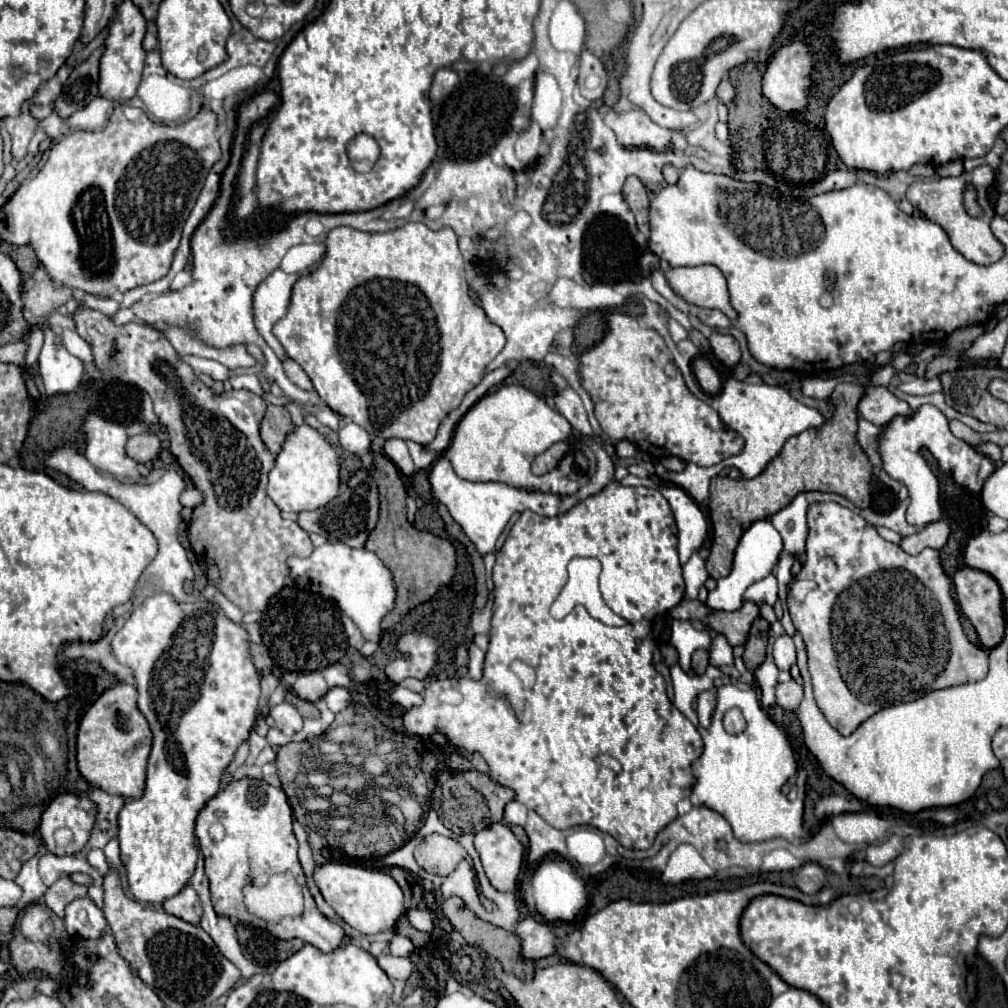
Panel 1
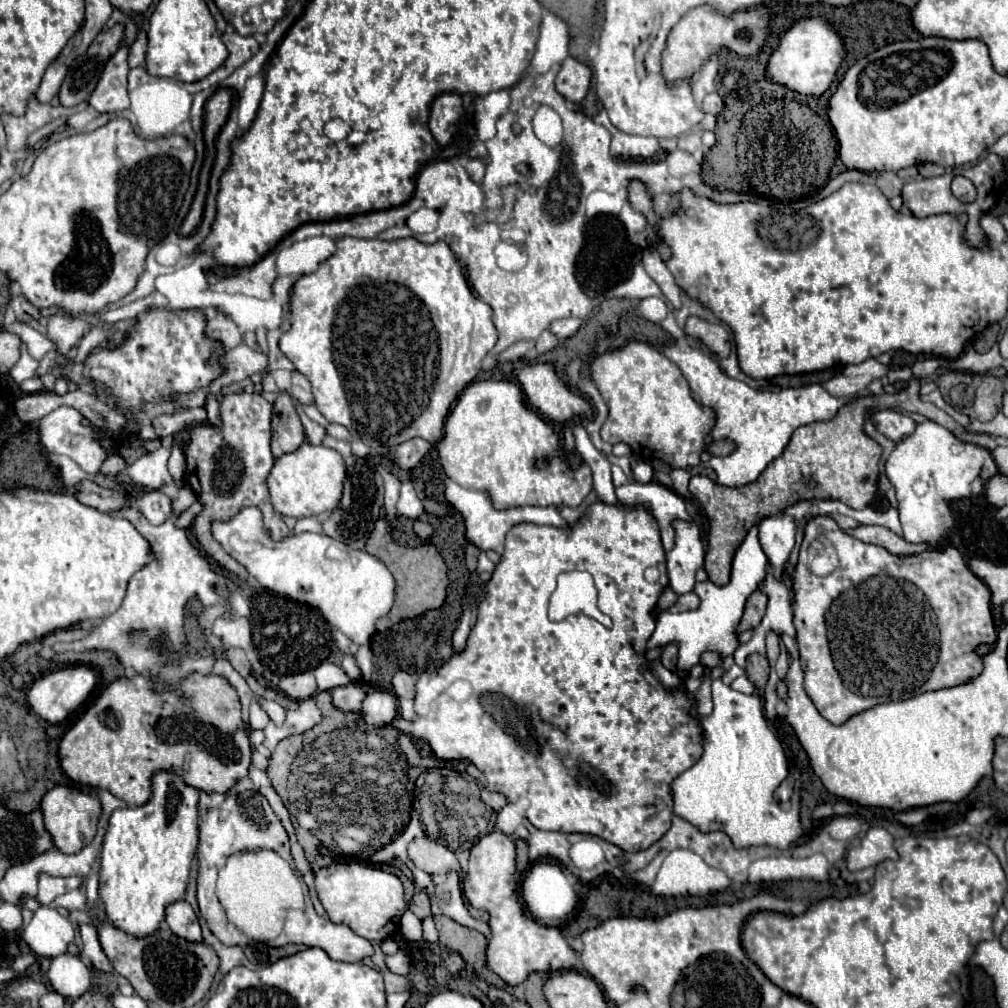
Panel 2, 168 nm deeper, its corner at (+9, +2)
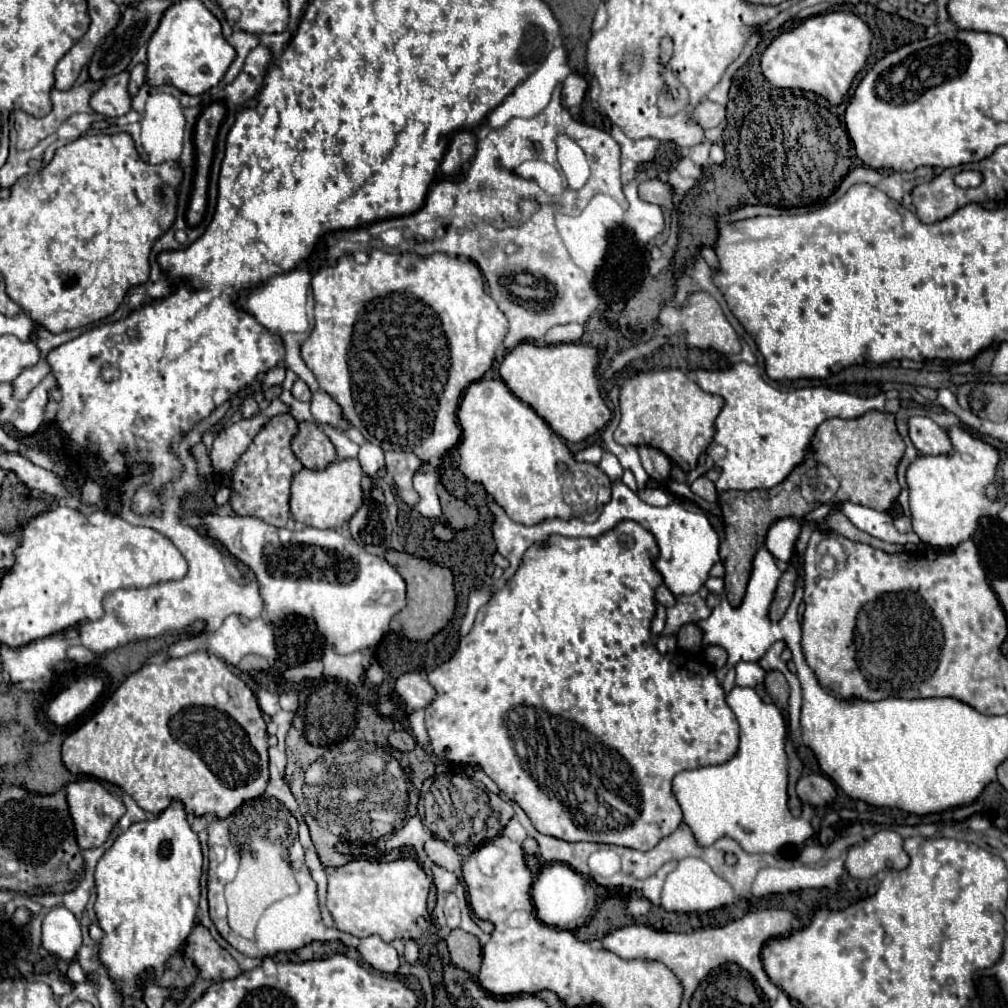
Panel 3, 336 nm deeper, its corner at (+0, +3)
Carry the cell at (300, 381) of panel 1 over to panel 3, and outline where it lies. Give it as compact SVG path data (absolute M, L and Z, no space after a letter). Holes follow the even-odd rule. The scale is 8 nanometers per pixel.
M325 391L313 393L311 413L313 413L315 421L321 423L321 425L331 425L331 427L337 427L337 429L343 429L343 431L351 427L351 423L343 415L343 409Z

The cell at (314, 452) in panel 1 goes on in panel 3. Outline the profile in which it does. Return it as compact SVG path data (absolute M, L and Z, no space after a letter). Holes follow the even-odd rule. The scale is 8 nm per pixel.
M357 459L335 461L323 471L303 469L293 477L291 485L291 513L295 521L301 521L309 527L341 527L345 525L361 507L363 491L361 491L363 469Z

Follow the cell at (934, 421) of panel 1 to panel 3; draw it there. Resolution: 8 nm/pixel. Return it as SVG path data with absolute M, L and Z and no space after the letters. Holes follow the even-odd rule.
M951 427L949 437L955 447L953 455L921 455L907 469L913 531L923 543L933 547L961 545L975 533L977 521L981 517L993 517L1003 507L1001 499L989 501L985 497L985 487L997 475L999 451L959 427Z

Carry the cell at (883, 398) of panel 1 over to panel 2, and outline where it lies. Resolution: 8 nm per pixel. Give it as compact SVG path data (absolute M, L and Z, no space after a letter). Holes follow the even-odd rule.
M868 410L868 420L872 420L876 428L894 442L912 434L916 426L908 414L898 414L896 410Z

